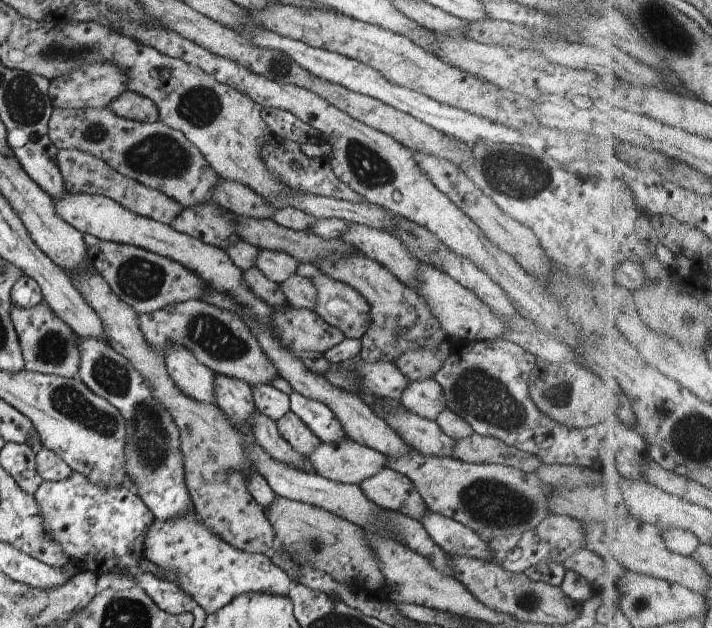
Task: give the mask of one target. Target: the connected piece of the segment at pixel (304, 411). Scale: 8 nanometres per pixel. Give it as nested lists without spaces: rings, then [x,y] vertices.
[[[293,391],[289,396],[291,411],[326,444],[340,444],[347,435],[336,414],[323,402],[304,398],[300,392]]]

